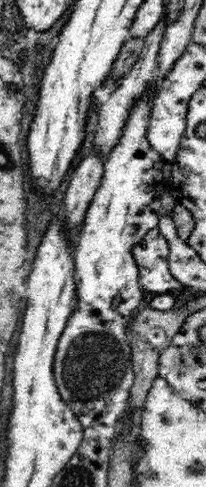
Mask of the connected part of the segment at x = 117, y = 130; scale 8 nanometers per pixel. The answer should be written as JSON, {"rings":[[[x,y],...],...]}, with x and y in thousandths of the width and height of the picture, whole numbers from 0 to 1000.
{"rings":[[[782,33],[772,49],[699,76],[704,90],[675,115],[675,123],[646,131],[646,140],[626,142],[617,152],[602,152],[597,160],[578,164],[568,181],[539,193],[534,201],[510,209],[510,214],[481,216],[481,244],[476,244],[476,265],[466,267],[466,279],[456,283],[456,312],[495,324],[495,333],[519,333],[539,308],[568,292],[578,292],[578,279],[597,275],[597,259],[617,251],[617,238],[631,236],[636,226],[655,218],[655,209],[675,205],[675,197],[694,193],[704,181],[723,177],[723,168],[738,168],[757,158],[757,136],[762,117],[777,101],[782,80],[791,78],[796,62],[820,49],[801,33]]]}

